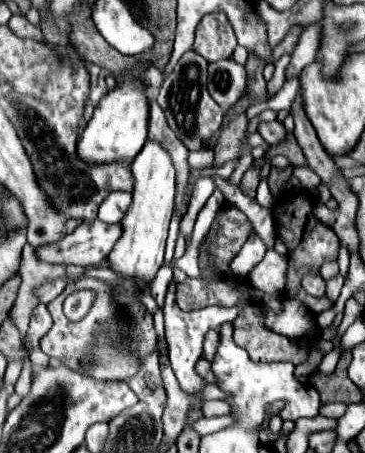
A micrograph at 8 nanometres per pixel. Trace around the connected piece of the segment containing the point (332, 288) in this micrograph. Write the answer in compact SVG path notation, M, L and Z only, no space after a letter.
M338 276L338 278L334 278L334 280L328 280L326 282L326 298L334 304L336 302L336 298L340 296L340 290L342 290L342 276Z

